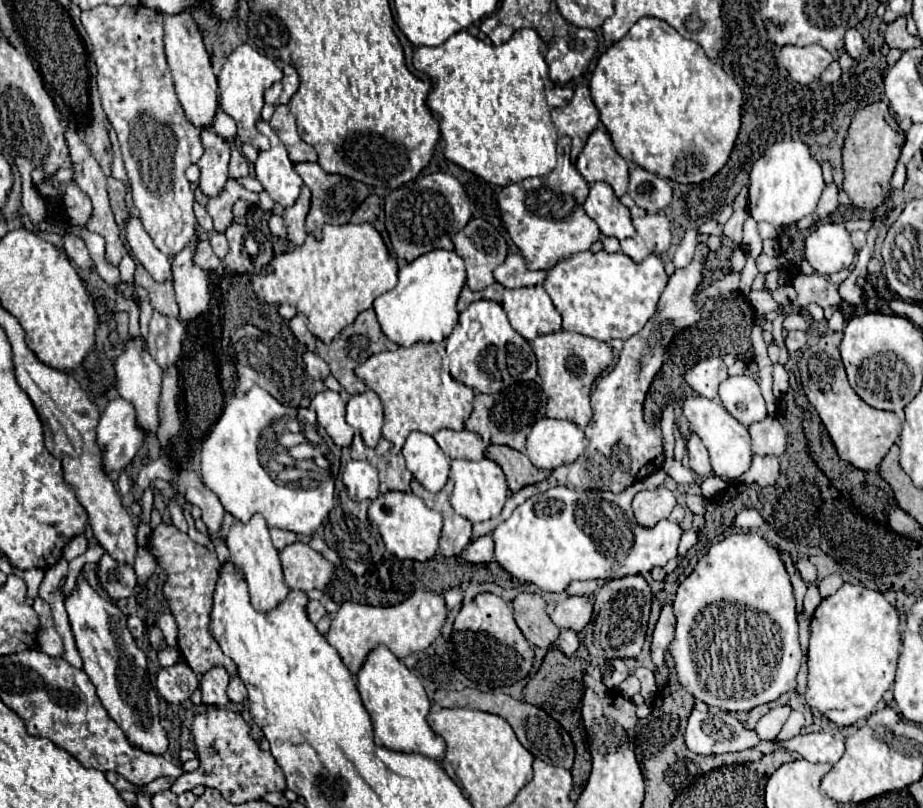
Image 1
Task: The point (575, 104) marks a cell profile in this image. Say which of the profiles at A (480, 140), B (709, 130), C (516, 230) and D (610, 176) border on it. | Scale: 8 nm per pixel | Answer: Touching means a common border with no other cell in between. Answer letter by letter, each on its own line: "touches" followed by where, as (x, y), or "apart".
A: touches (553, 123)
B: touches (595, 105)
C: touches (570, 146)
D: touches (585, 143)

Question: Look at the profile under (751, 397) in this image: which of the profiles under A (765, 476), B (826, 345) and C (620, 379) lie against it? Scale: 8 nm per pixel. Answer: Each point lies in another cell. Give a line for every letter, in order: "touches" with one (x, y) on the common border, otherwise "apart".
A: apart
B: apart
C: apart

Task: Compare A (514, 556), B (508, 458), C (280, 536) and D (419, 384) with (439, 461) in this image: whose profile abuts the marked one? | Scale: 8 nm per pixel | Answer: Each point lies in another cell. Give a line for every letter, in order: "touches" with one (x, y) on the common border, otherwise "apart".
A: apart
B: apart
C: apart
D: touches (410, 433)

